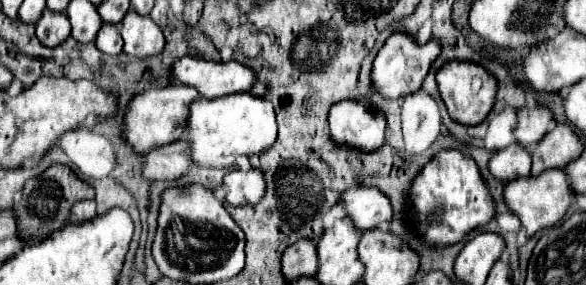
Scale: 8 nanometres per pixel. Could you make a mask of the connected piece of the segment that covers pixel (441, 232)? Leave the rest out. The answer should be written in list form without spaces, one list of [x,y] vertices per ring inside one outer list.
[[[441,150],[419,172],[411,190],[409,226],[419,232],[425,244],[449,246],[459,242],[469,230],[485,226],[495,216],[495,200],[475,164],[475,160],[461,150]]]

